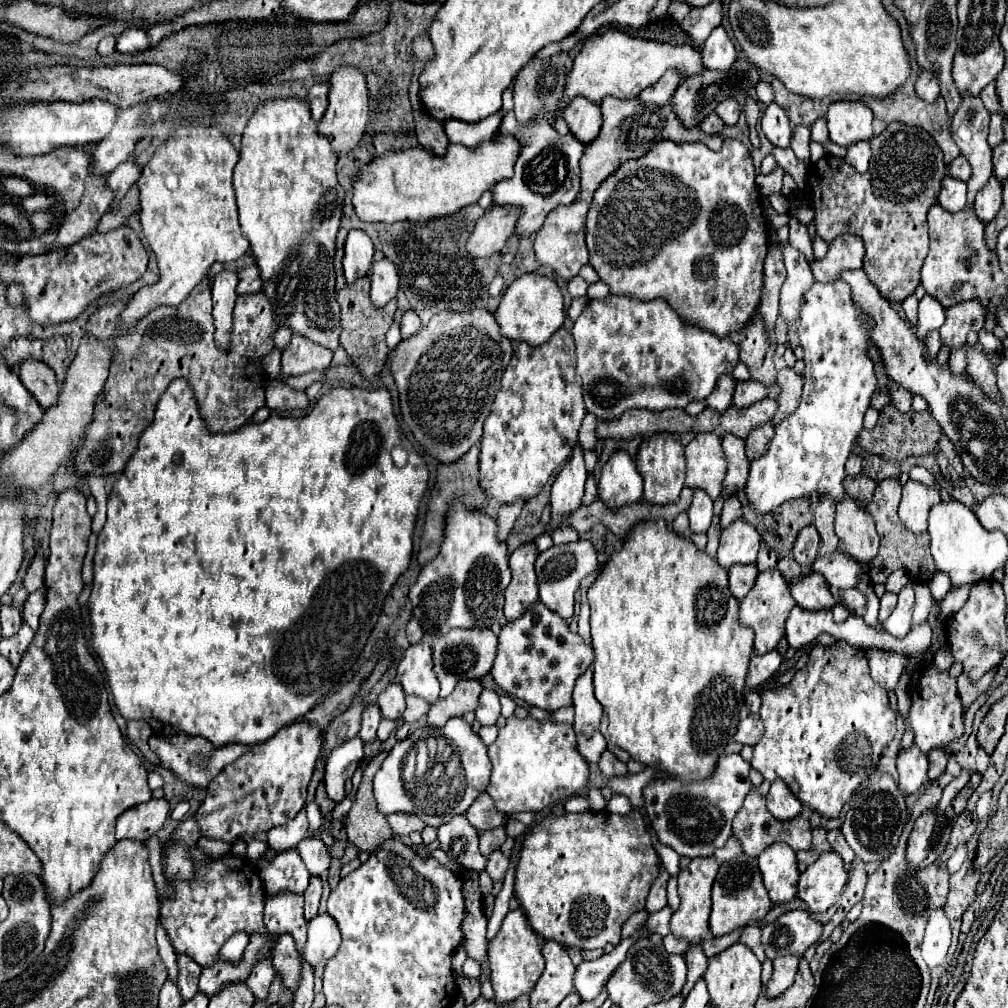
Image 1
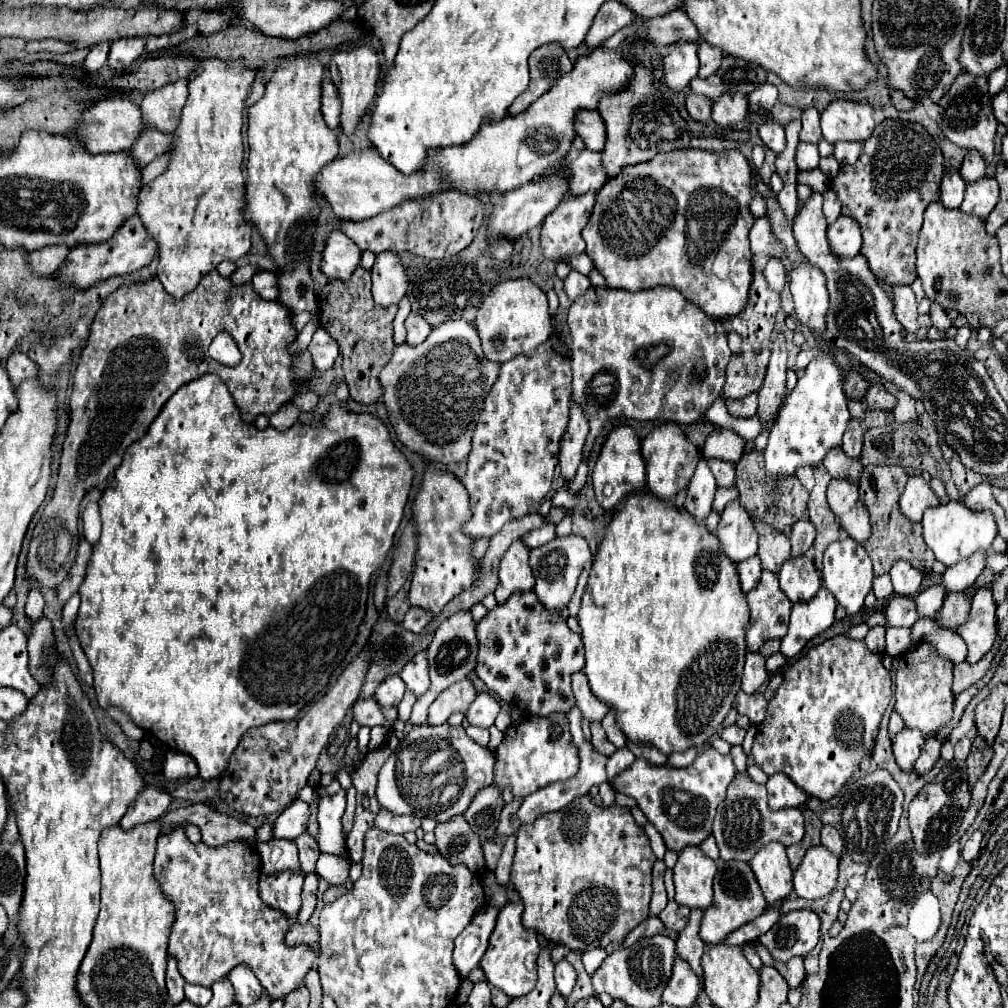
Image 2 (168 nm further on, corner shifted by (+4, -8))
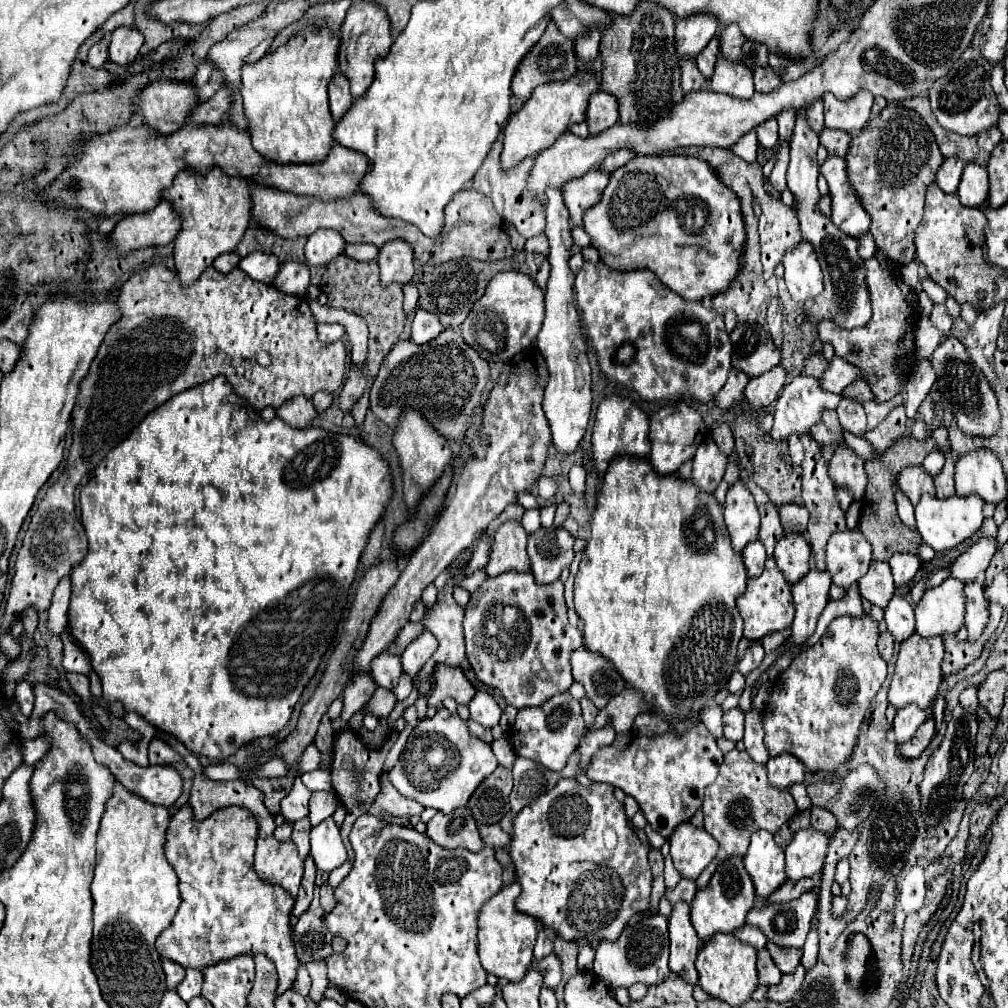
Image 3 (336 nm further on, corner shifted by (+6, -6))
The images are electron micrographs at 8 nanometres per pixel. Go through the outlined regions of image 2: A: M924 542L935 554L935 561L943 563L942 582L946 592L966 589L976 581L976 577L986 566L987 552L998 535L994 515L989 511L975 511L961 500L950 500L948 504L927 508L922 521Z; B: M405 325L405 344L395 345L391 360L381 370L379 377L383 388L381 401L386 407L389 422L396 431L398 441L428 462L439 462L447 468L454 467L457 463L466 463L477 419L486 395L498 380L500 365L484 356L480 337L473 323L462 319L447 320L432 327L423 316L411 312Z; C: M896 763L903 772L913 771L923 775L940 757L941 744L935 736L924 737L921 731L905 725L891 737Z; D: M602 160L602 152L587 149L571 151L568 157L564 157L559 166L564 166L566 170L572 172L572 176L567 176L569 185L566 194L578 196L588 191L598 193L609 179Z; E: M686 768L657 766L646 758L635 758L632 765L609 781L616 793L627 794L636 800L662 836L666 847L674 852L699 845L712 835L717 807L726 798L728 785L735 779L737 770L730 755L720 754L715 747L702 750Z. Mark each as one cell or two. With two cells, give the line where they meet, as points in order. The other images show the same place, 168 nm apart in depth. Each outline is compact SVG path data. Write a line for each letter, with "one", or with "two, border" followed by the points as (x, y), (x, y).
A: two, border (986, 552), (979, 549), (968, 558), (961, 559), (950, 566), (944, 567)
B: two, border (433, 327), (431, 332), (419, 344), (411, 345), (407, 342), (405, 343)
C: two, border (925, 737), (922, 749), (913, 763), (913, 770)
D: one
E: one

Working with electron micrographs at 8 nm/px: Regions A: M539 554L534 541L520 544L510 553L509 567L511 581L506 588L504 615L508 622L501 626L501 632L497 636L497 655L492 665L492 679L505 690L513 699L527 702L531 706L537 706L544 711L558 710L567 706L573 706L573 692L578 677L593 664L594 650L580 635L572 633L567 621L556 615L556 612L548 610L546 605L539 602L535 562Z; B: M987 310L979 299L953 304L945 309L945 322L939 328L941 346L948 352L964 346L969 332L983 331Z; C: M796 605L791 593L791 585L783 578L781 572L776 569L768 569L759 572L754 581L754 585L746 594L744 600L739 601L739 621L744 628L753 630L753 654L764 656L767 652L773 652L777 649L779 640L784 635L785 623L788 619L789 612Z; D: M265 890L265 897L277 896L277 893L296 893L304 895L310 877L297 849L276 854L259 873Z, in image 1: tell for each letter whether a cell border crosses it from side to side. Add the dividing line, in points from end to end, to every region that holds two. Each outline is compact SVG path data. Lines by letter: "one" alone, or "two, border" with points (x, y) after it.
A: two, border (538, 600), (520, 617), (508, 621)
B: one
C: one
D: one

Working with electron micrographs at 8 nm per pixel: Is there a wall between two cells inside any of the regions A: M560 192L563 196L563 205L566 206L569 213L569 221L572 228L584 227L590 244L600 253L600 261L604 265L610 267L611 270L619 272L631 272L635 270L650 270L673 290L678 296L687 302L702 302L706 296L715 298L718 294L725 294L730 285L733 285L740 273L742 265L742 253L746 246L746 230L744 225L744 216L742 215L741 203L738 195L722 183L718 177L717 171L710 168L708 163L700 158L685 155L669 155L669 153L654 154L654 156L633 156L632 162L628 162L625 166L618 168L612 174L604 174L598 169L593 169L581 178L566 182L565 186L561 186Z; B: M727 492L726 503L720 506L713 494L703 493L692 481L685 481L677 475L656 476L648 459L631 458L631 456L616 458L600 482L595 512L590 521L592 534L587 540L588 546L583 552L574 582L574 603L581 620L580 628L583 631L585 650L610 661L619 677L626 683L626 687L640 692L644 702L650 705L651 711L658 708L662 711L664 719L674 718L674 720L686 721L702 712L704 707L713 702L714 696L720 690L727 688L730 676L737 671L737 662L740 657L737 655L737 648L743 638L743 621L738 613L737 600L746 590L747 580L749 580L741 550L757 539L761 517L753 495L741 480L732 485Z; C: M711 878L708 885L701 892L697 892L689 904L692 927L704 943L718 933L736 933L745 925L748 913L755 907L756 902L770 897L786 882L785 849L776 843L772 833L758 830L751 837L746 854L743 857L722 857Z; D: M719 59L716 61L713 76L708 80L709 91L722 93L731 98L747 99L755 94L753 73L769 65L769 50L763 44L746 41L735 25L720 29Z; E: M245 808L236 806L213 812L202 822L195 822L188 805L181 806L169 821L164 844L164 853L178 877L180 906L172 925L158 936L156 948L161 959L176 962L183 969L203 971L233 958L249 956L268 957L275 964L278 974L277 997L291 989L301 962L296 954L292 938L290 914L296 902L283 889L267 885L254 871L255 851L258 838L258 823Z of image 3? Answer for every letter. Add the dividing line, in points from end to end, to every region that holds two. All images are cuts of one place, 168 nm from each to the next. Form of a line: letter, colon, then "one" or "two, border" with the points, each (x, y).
A: two, border (609, 175), (599, 200), (588, 207), (583, 213), (583, 226)
B: two, border (723, 506), (722, 521), (729, 536), (730, 544), (736, 551), (740, 552)
C: two, border (743, 857), (743, 865), (751, 879), (758, 899)
D: two, border (719, 57), (741, 63), (752, 73)
E: one

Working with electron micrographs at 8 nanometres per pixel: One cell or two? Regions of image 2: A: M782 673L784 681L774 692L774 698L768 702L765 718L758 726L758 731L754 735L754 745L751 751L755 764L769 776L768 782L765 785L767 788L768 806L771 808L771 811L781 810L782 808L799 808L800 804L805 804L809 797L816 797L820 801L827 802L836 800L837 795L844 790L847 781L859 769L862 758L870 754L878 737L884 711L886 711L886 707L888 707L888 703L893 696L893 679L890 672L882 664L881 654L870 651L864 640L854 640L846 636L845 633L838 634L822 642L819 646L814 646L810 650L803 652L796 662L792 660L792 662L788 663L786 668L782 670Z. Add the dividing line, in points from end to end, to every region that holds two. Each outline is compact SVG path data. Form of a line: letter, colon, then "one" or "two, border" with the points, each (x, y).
A: two, border (769, 777), (776, 771), (781, 771), (809, 796)

